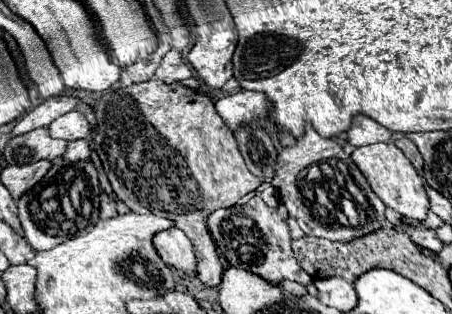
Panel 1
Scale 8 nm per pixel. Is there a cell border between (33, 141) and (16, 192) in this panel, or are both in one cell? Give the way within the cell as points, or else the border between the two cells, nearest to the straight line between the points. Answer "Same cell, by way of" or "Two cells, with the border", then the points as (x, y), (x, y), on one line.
Two cells, with the border (8, 165), (28, 165), (42, 160), (52, 162)

